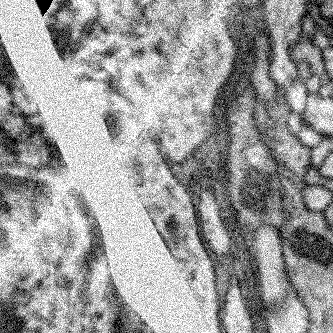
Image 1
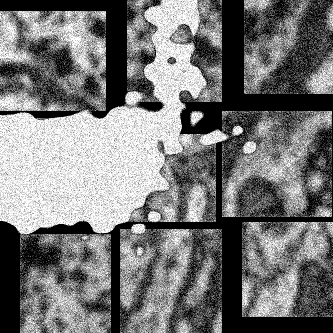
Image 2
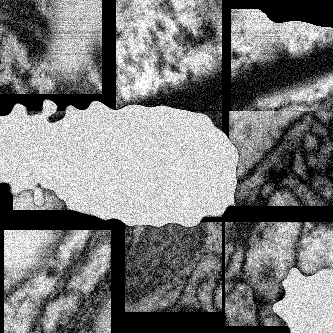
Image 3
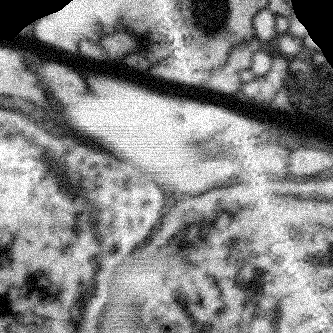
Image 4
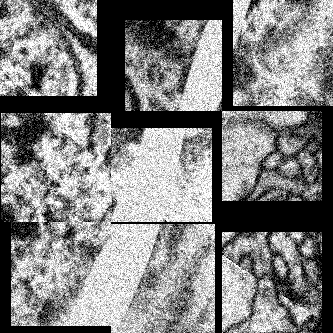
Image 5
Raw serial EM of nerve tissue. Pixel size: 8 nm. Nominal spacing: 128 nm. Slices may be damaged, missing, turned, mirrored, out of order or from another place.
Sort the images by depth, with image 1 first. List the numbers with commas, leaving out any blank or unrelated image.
1, 2, 3, 4, 5

